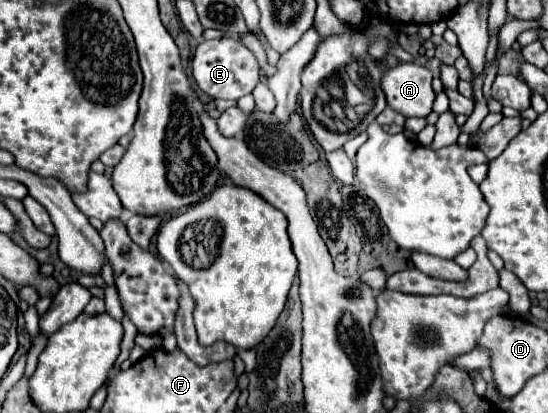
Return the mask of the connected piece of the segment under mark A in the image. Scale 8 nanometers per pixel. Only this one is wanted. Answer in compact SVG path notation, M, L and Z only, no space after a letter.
M398 63L394 69L384 71L382 89L388 105L404 117L426 117L432 111L432 103L436 97L432 91L432 73L418 63Z

